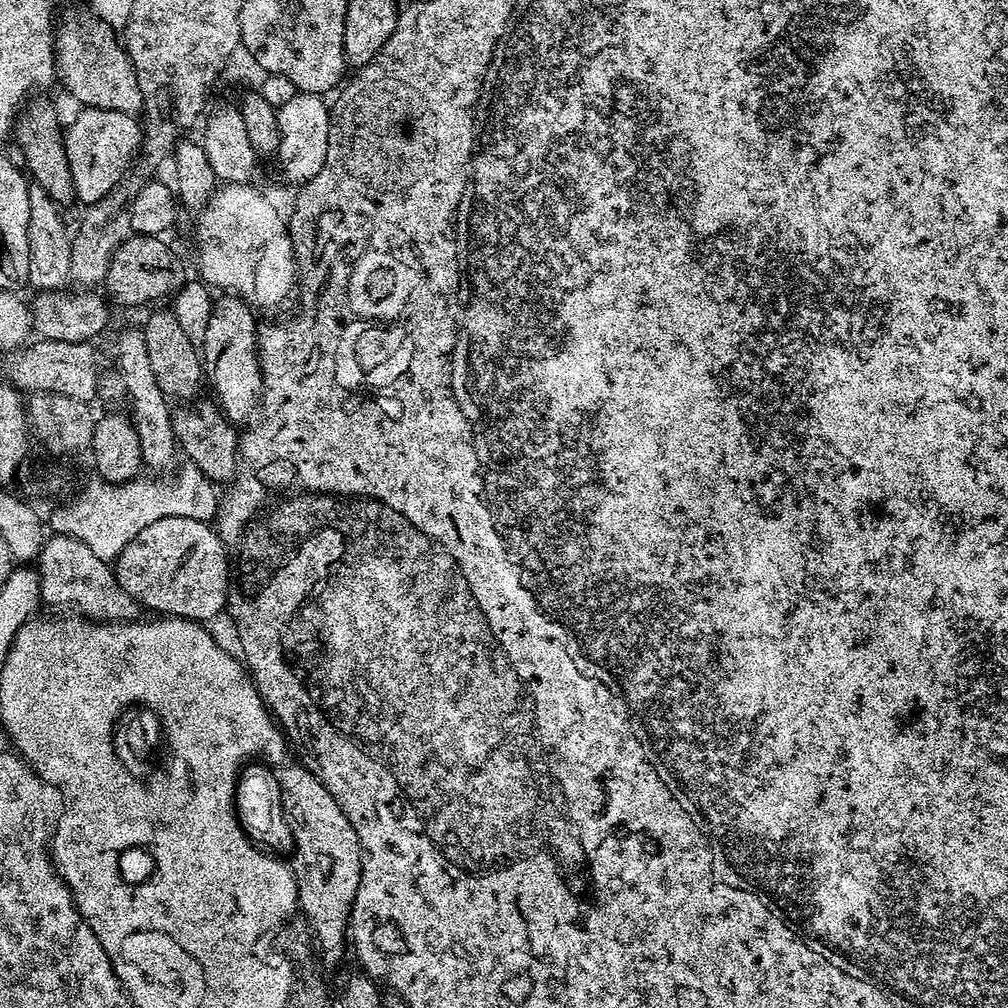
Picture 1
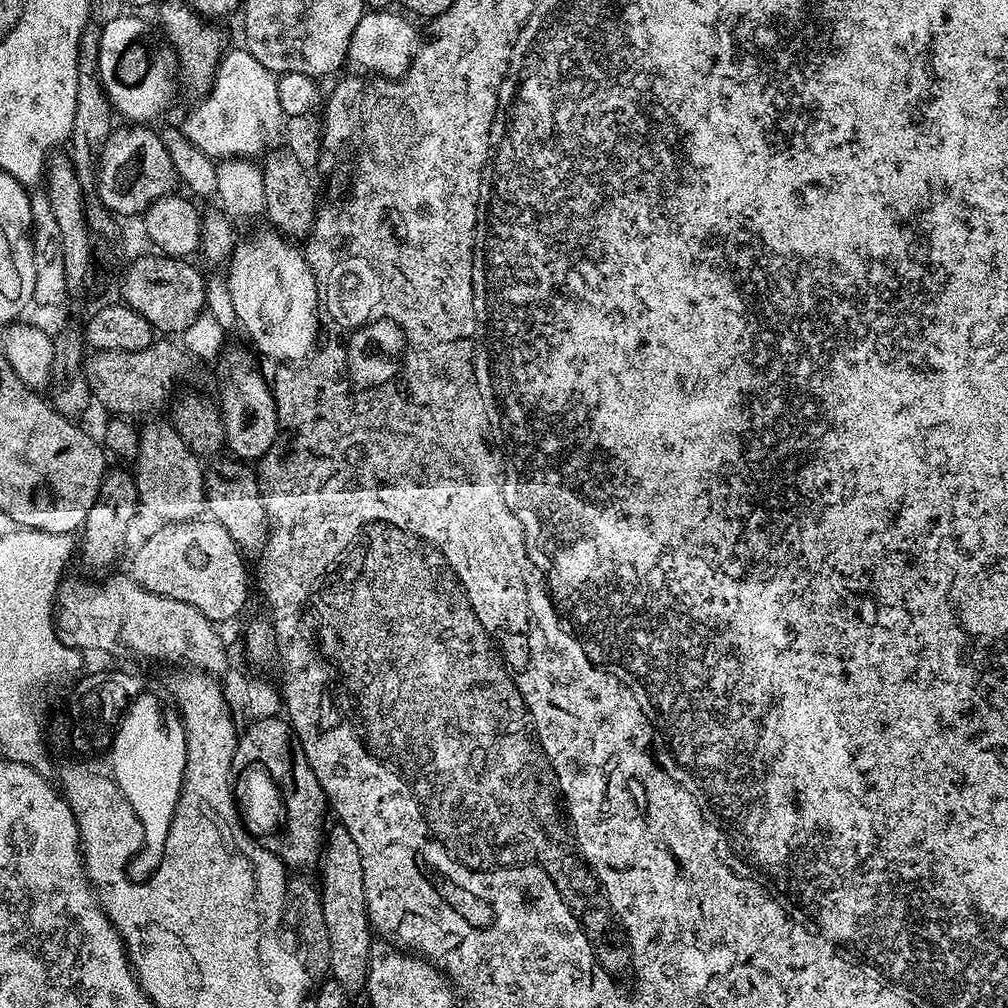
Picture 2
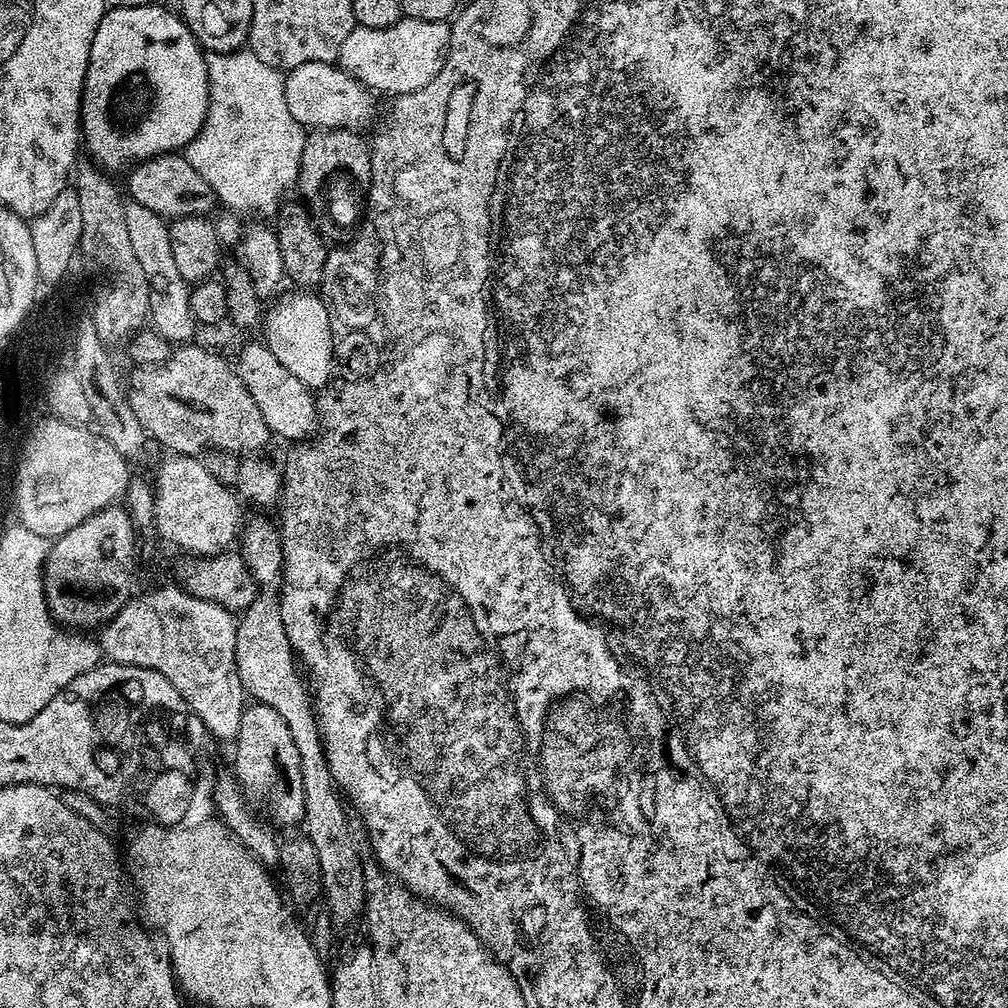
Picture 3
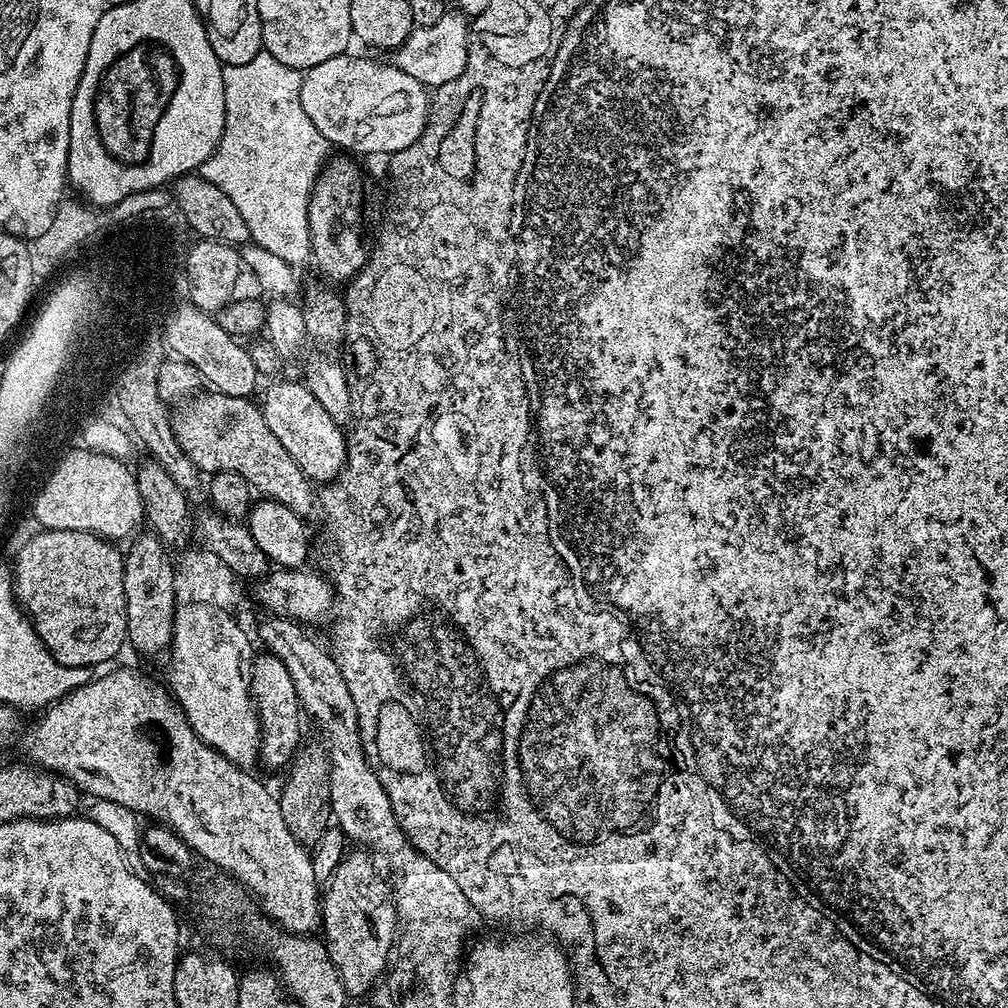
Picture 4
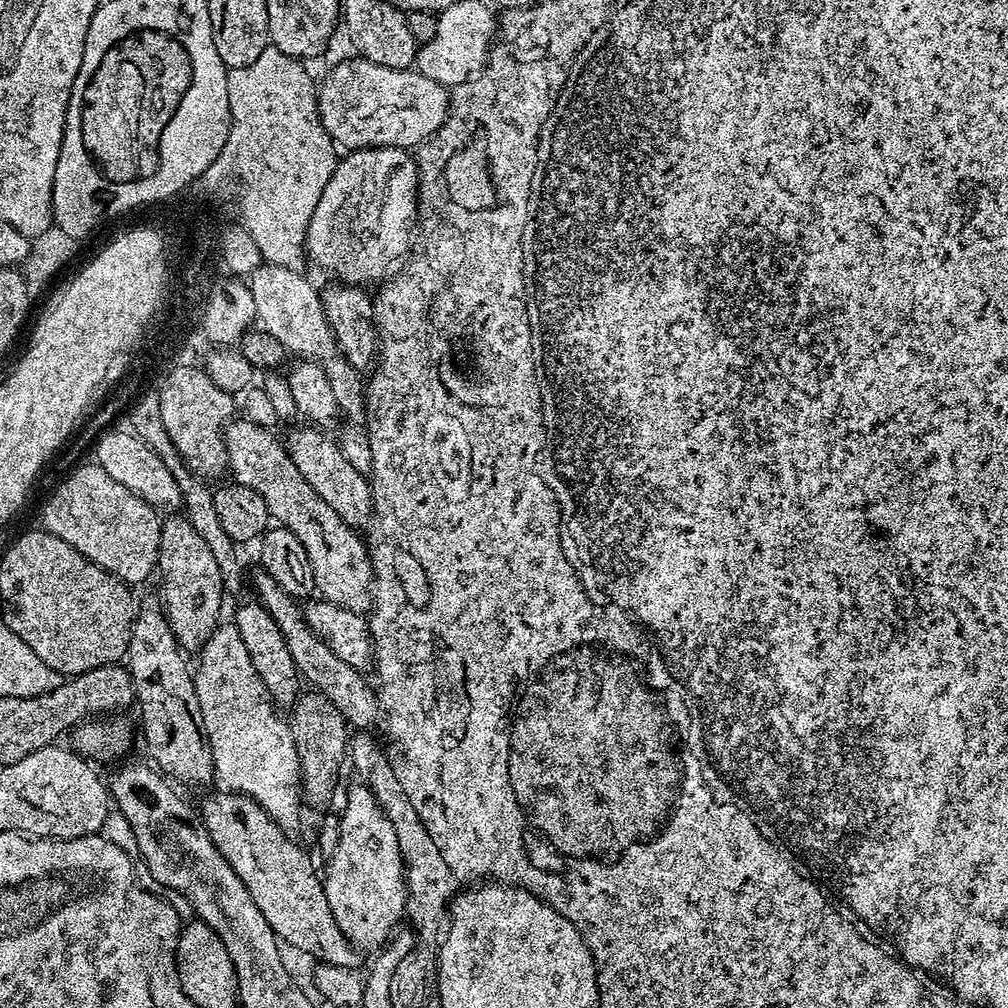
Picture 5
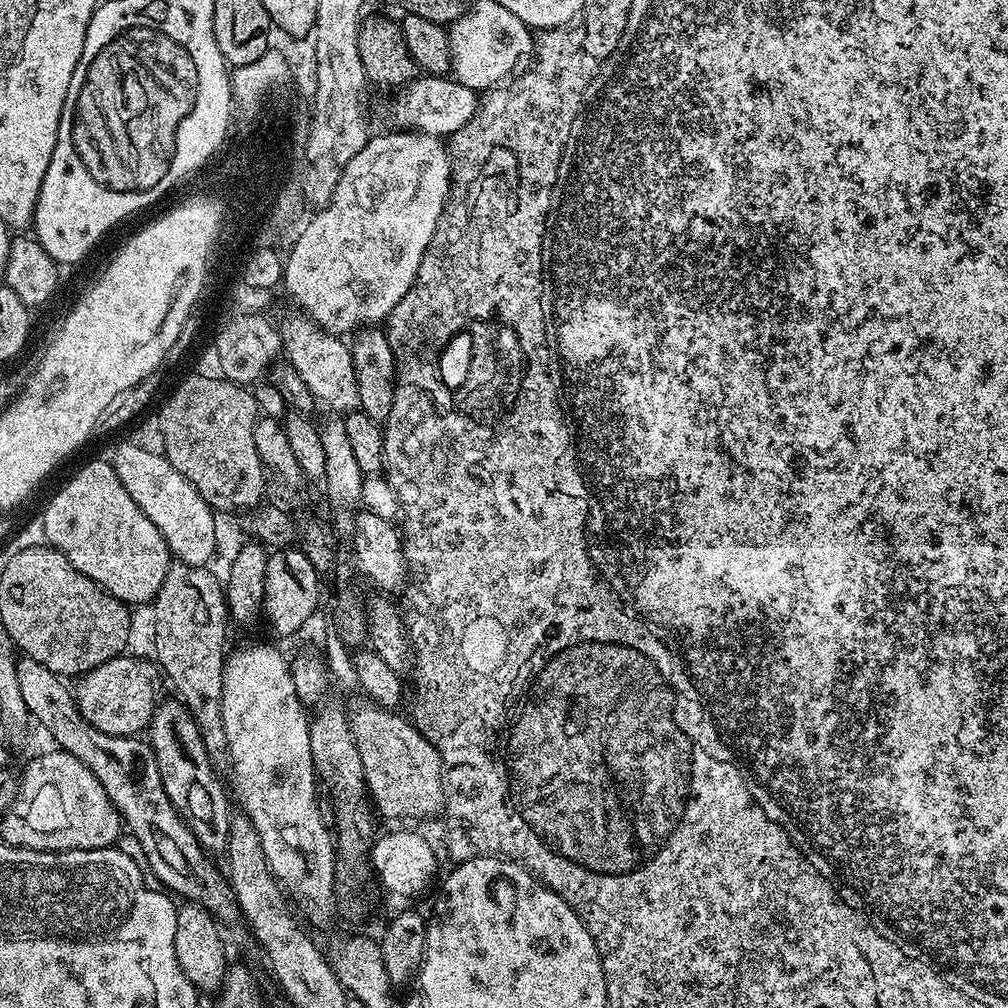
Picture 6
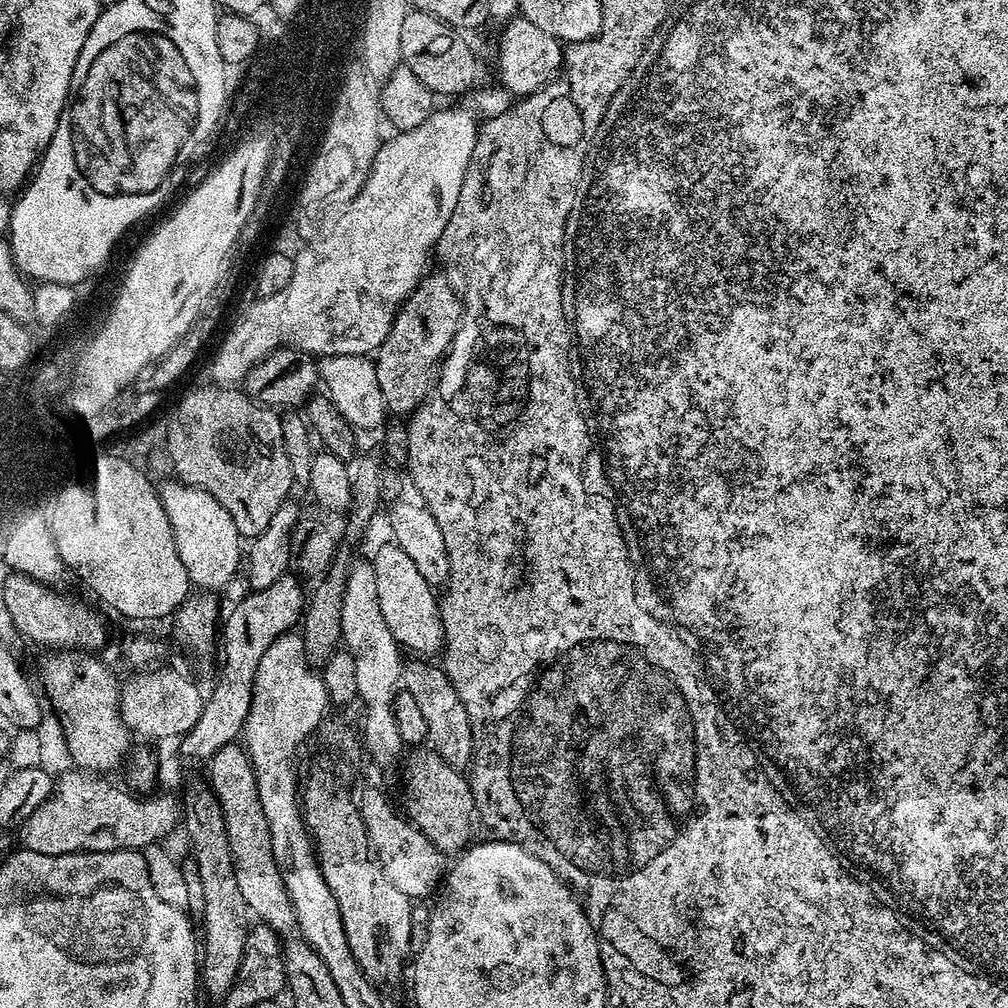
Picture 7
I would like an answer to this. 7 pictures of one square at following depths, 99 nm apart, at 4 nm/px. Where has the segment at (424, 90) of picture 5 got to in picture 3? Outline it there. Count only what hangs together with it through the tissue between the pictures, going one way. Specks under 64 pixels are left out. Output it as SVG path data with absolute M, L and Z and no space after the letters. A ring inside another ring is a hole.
M306 62L306 66L287 69L284 84L287 107L305 129L364 130L376 116L377 97L335 63Z

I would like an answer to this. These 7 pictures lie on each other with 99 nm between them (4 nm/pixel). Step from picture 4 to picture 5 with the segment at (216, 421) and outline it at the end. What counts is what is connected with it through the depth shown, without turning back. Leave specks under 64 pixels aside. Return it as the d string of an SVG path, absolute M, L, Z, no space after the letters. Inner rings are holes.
M233 418L224 428L231 479L262 494L269 517L302 542L306 558L310 558L310 570L314 570L316 592L323 599L351 612L367 613L374 604L374 585L372 560L361 533L342 522L337 512L314 494L314 486L298 474L298 466L294 466L281 437L279 440L274 433L267 432L252 420L240 419Z

